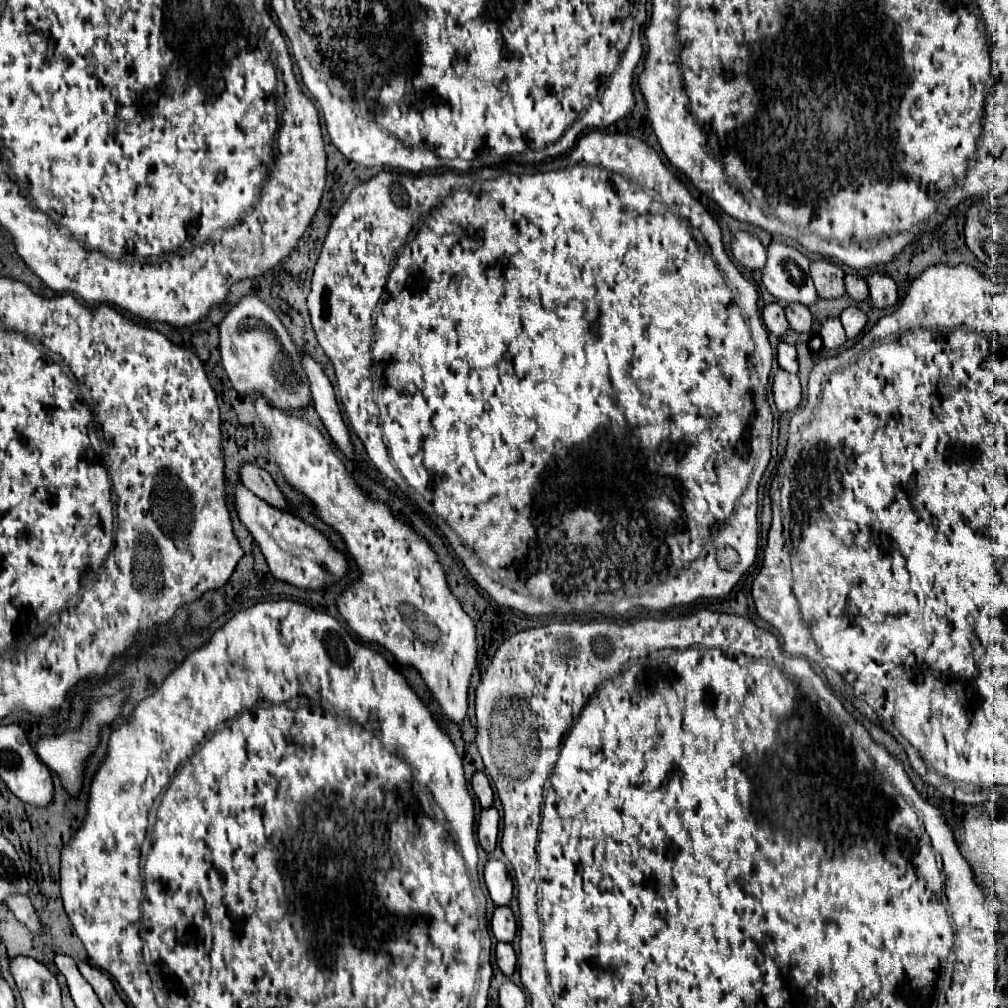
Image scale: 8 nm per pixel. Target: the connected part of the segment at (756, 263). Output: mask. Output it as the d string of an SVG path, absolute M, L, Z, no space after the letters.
M745 231L735 233L731 251L733 251L735 259L747 269L763 269L765 267L767 249L755 235L749 235Z

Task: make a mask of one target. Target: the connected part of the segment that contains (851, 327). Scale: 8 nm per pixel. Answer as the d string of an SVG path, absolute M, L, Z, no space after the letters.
M847 307L847 309L841 313L839 319L841 319L841 323L843 323L845 333L847 333L849 339L857 337L857 335L863 331L863 327L867 325L867 315L865 315L861 309L857 309L857 307Z

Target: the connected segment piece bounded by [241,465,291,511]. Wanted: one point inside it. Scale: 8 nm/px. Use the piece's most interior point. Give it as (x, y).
(256, 479)

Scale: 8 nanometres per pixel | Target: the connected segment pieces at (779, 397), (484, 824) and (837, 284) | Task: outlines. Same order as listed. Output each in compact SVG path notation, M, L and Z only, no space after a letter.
M777 371L773 379L773 397L781 413L795 411L801 403L801 383L797 375L787 375L787 371Z
M495 807L483 809L479 817L479 843L487 853L493 853L499 837L499 811Z
M813 261L811 275L813 275L815 289L817 289L819 297L839 299L845 295L845 287L843 287L845 273L839 265L835 265L831 261Z

